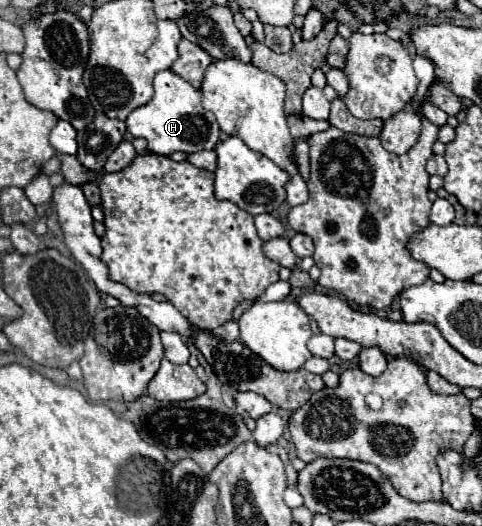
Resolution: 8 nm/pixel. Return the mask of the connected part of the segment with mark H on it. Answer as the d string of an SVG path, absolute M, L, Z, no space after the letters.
M161 70L155 74L153 80L155 96L145 104L133 110L127 118L127 130L137 138L145 138L149 152L169 156L171 152L199 152L199 150L211 150L219 142L219 124L213 116L213 112L207 112L201 106L201 92L193 88L189 82L179 78L171 70Z

